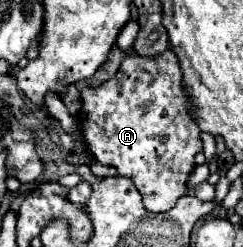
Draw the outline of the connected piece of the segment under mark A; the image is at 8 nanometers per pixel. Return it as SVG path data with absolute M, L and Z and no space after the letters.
M173 50L151 58L125 56L111 80L81 90L77 120L93 158L115 166L119 174L131 178L149 212L167 212L179 196L187 194L185 182L195 168L195 154L203 150L203 142L201 130L185 106L181 68Z

